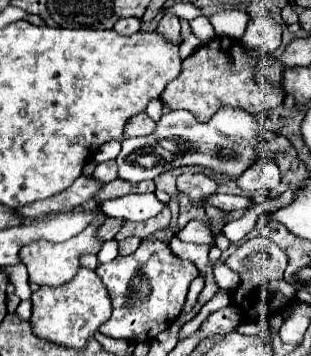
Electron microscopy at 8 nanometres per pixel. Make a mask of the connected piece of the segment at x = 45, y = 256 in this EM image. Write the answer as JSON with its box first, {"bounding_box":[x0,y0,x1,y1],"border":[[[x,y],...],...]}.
{"bounding_box":[20,214,106,286],"border":[[[104,214],[96,216],[94,224],[90,224],[84,232],[80,232],[78,236],[74,236],[74,238],[70,238],[70,240],[66,240],[66,242],[60,242],[60,244],[52,244],[52,242],[40,240],[40,242],[34,242],[34,244],[24,246],[20,260],[22,260],[22,262],[26,264],[26,268],[28,268],[28,278],[30,278],[30,282],[34,282],[34,284],[38,284],[38,286],[44,286],[44,284],[46,284],[46,286],[62,286],[62,284],[70,282],[70,280],[74,278],[74,272],[78,272],[78,268],[80,268],[78,256],[80,256],[80,254],[98,254],[98,250],[100,250],[102,244],[98,244],[96,230],[98,230],[98,226],[100,226],[104,220],[106,220]]]}

